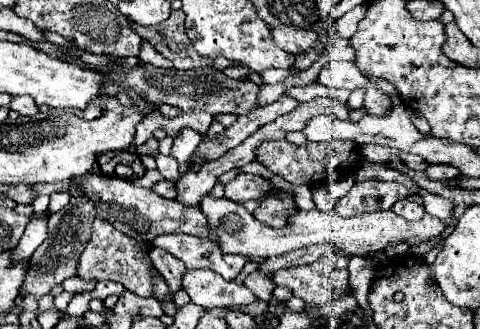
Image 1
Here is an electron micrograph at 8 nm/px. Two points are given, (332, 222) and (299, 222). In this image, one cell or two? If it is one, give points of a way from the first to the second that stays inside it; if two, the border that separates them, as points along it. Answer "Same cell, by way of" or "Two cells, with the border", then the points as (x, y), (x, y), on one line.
Same cell, by way of (315, 226)

